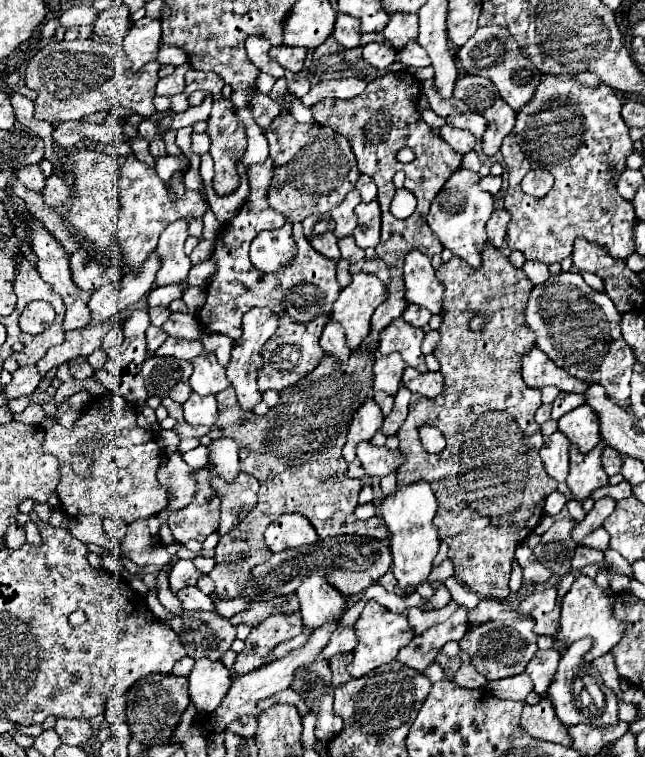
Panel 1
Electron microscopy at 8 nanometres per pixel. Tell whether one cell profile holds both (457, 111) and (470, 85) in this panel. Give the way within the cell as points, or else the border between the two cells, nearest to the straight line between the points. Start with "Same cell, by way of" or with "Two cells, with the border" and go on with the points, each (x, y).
Two cells, with the border (453, 97), (462, 100), (473, 112), (478, 112), (487, 120), (485, 135), (479, 142)

